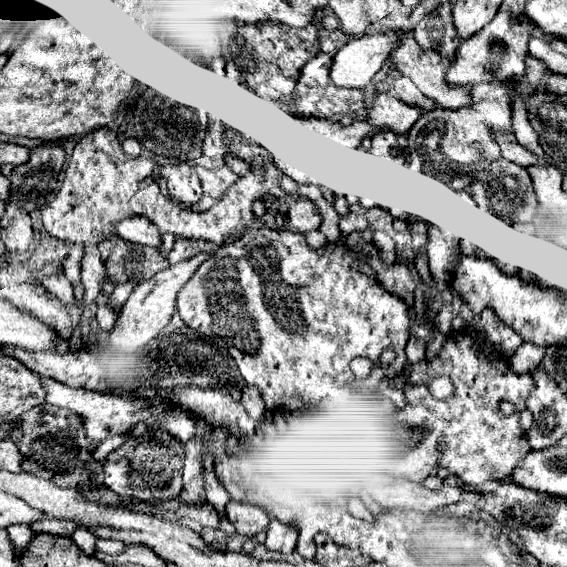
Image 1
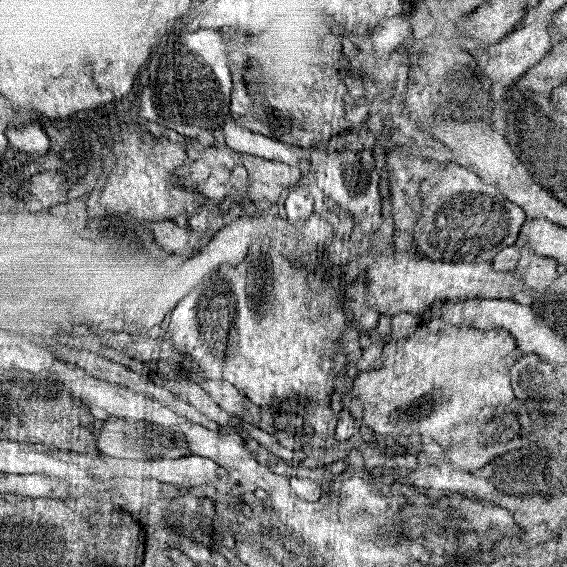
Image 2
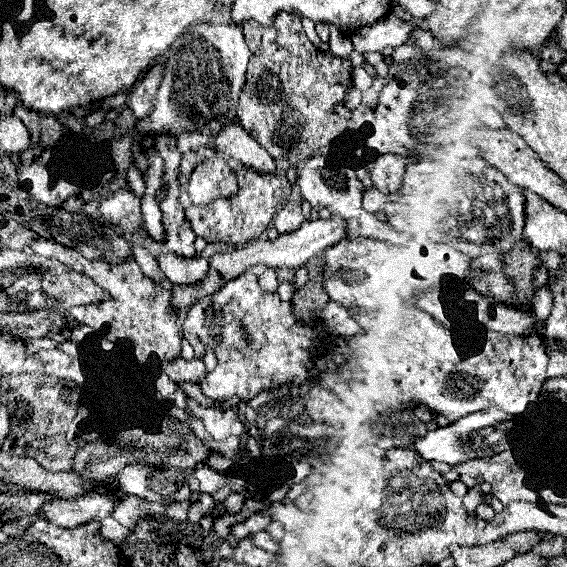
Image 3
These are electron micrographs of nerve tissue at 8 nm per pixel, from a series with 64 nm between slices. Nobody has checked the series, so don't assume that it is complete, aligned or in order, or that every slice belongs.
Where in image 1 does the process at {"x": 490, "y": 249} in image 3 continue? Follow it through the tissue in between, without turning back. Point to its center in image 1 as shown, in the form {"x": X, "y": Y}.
{"x": 504, "y": 194}

